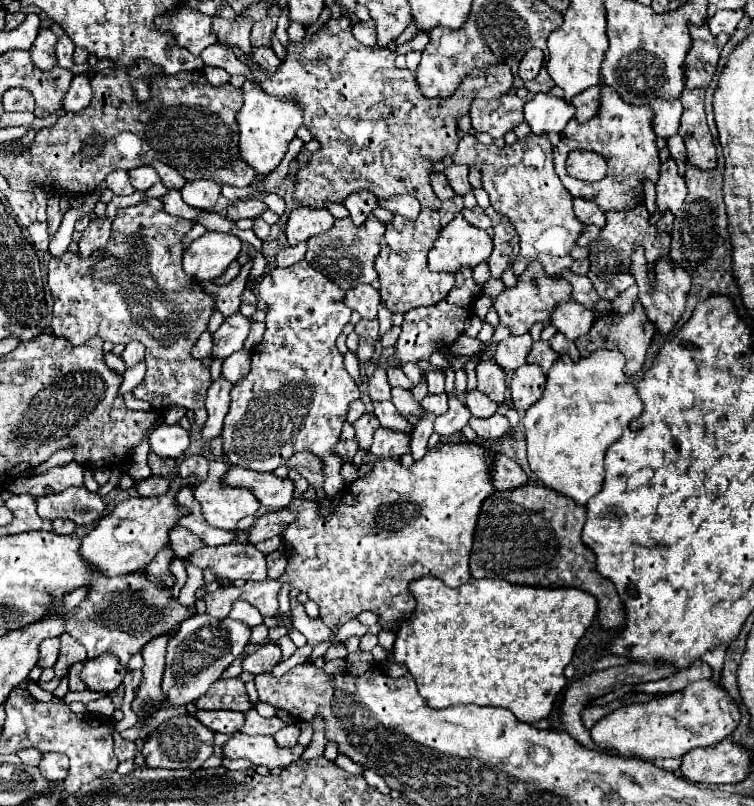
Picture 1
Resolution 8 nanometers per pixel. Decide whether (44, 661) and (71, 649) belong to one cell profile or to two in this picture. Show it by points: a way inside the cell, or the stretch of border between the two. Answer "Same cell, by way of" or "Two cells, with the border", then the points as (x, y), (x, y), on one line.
Two cells, with the border (53, 668), (53, 666), (56, 664), (56, 661), (58, 660), (59, 648), (61, 645), (59, 637)

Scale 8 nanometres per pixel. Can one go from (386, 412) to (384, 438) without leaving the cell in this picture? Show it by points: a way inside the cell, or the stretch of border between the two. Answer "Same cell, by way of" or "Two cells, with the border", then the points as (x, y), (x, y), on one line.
Two cells, with the border (381, 428), (411, 434)

